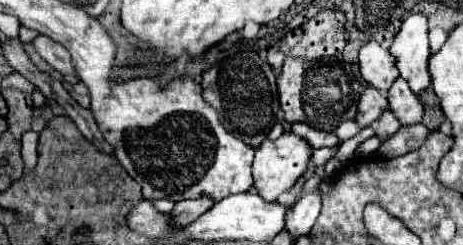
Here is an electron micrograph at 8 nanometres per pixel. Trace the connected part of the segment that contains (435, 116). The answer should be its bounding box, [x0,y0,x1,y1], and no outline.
[423,98,445,130]

